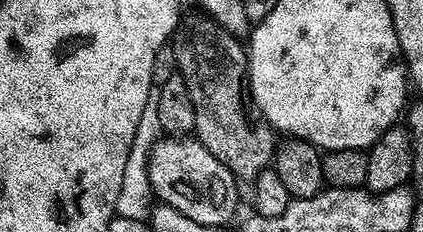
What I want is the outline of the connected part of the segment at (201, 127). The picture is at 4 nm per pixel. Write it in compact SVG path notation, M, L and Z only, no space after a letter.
M210 19L195 21L191 26L180 28L174 34L173 46L178 65L178 76L185 79L191 92L193 107L195 108L195 132L197 140L209 150L221 163L227 165L227 170L235 176L235 181L242 190L244 202L251 203L255 199L252 188L261 175L272 164L277 148L277 134L262 116L257 112L249 92L247 79L247 49L238 36L225 31L217 22Z

